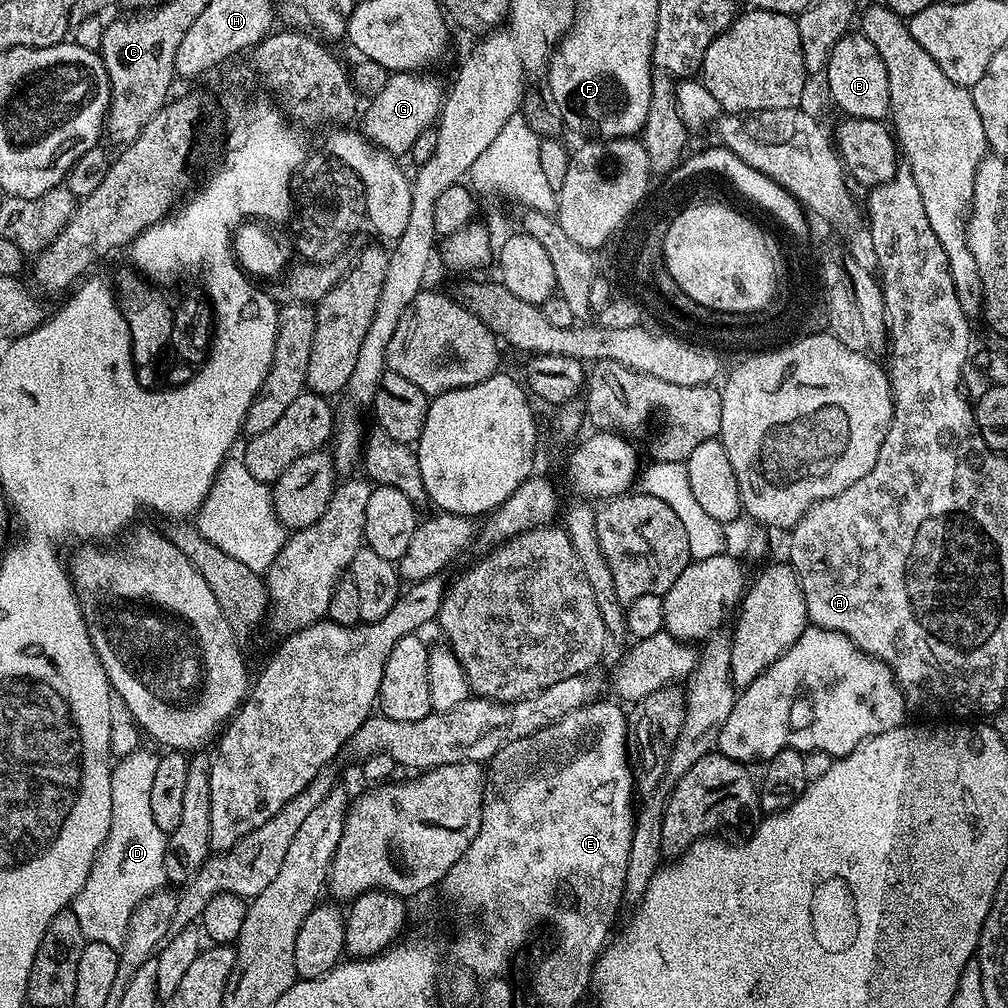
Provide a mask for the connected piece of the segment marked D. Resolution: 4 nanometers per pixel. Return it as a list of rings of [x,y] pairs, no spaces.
[[[144,751],[131,752],[112,769],[110,834],[96,853],[86,886],[78,890],[70,905],[78,918],[78,926],[82,926],[85,941],[102,942],[117,950],[124,944],[136,908],[166,884],[164,859],[168,838],[165,832],[158,830],[158,822],[154,822],[150,811],[150,790],[160,756]]]

